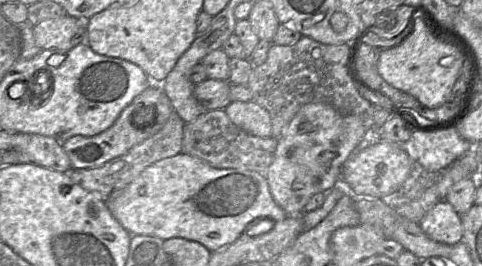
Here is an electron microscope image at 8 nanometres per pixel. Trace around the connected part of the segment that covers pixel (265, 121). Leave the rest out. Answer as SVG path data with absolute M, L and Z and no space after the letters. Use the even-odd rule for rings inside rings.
M234 101L224 109L233 124L248 134L260 138L272 135L272 123L269 112L259 104L249 101Z

